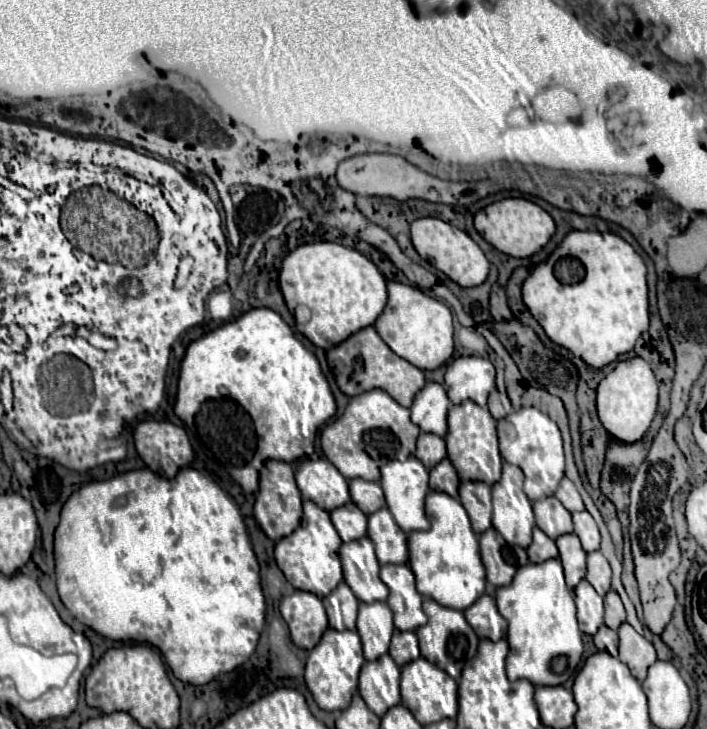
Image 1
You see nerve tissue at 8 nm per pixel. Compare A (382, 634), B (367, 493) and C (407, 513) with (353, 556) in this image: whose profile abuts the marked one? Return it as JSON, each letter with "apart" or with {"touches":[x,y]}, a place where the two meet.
{"A":{"touches":[373,601]},"B":"apart","C":"apart"}

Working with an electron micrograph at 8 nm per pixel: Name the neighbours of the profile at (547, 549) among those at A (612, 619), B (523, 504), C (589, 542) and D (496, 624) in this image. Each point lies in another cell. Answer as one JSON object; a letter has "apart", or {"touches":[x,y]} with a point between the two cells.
{"A":"apart","B":{"touches":[531,538]},"C":"apart","D":"apart"}

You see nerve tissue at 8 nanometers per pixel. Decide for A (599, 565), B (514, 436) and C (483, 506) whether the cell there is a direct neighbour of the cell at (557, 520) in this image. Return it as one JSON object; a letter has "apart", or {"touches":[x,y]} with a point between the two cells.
{"A":"apart","B":{"touches":[541,498]},"C":"apart"}

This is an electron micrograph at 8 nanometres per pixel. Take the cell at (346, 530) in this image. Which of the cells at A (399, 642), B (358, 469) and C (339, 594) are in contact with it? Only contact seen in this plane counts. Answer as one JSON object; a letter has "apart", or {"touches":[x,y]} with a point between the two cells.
{"A":"apart","B":"apart","C":"apart"}

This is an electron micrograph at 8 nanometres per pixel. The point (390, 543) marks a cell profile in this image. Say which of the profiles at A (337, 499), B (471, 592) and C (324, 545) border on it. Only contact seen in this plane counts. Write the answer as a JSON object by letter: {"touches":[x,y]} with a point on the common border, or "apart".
{"A":"apart","B":{"touches":[408,548]},"C":"apart"}

